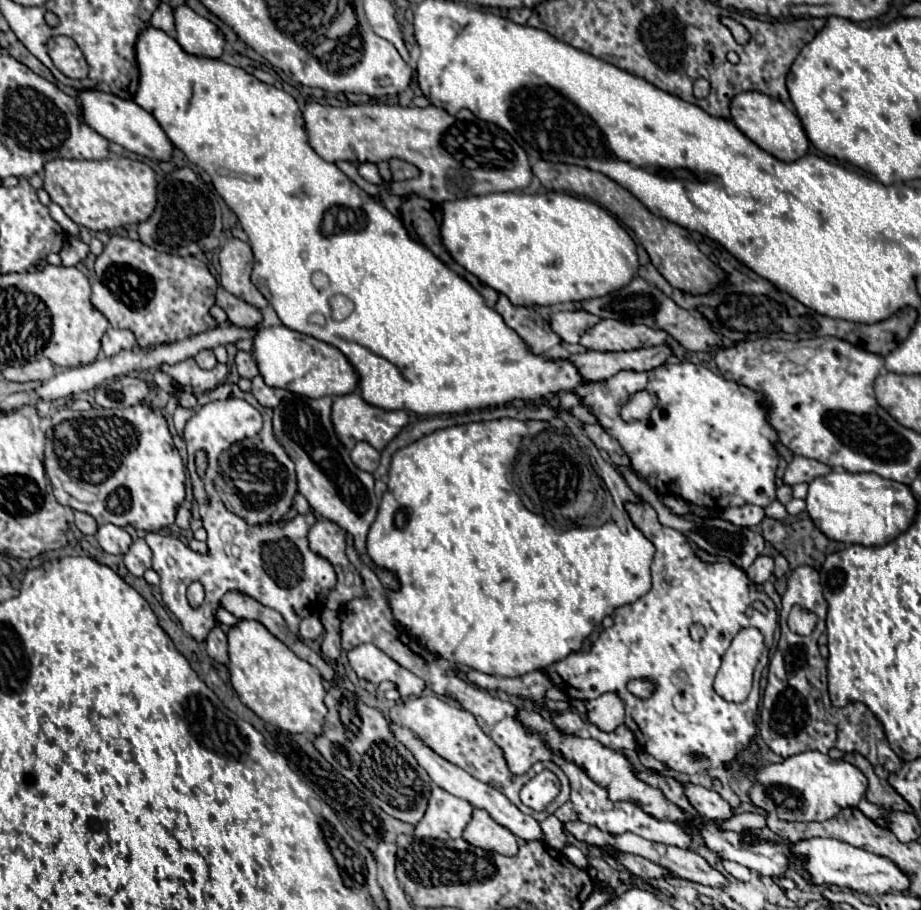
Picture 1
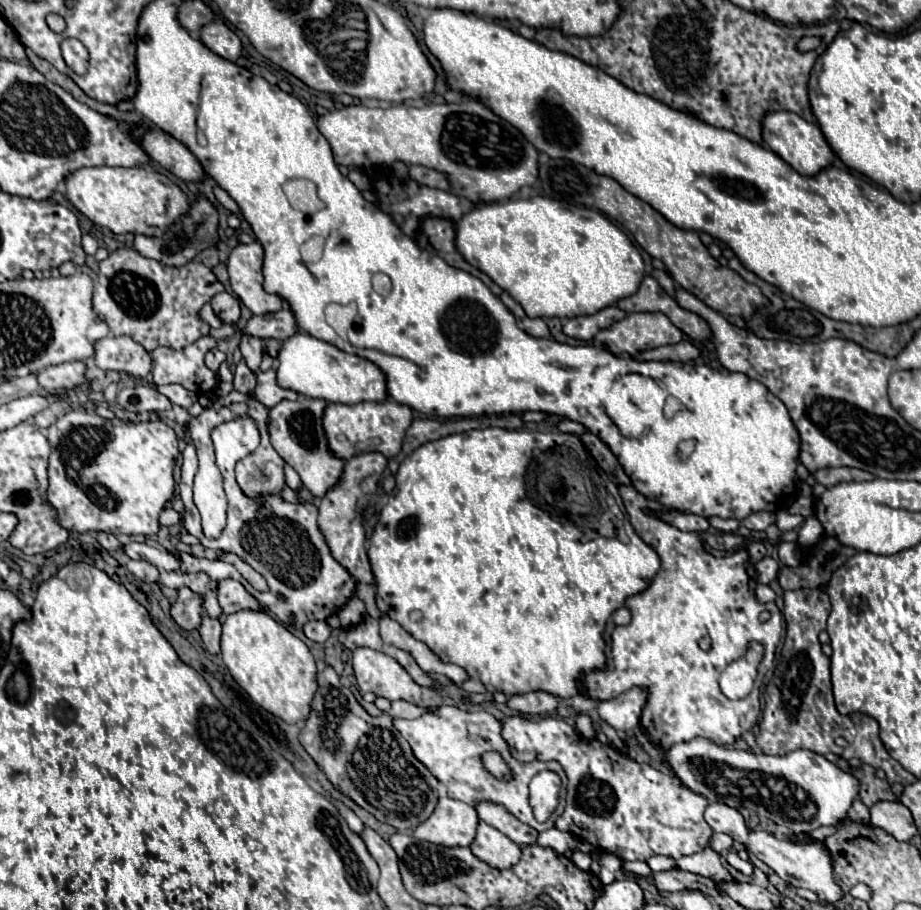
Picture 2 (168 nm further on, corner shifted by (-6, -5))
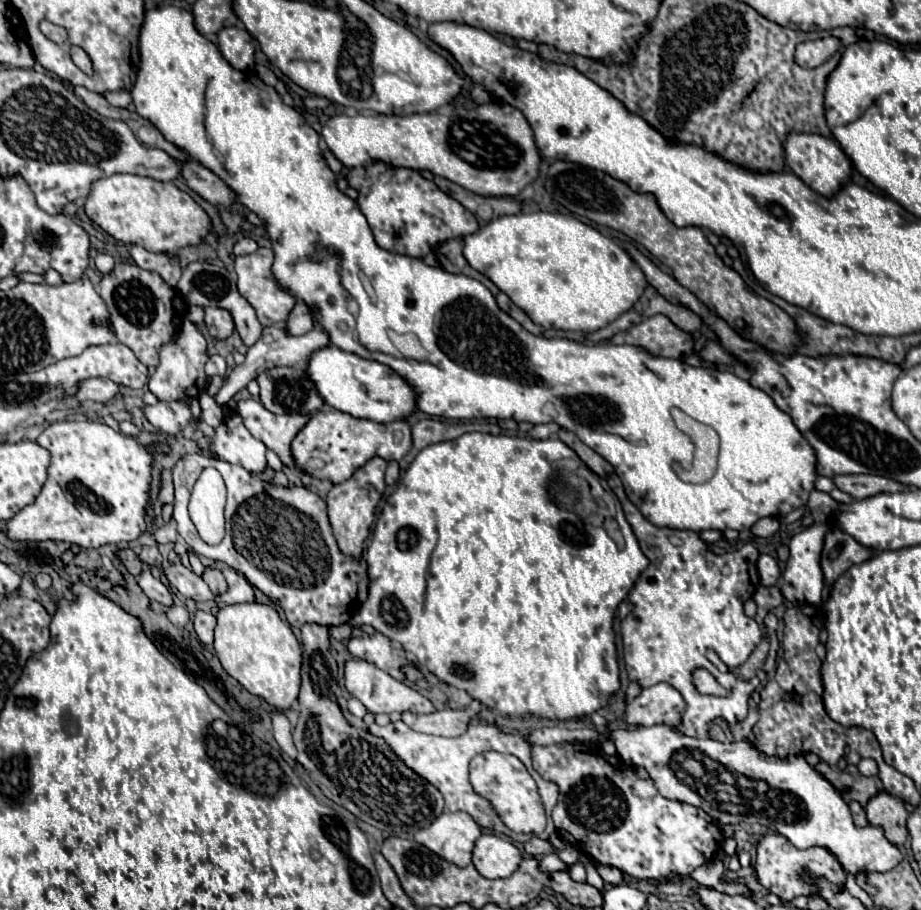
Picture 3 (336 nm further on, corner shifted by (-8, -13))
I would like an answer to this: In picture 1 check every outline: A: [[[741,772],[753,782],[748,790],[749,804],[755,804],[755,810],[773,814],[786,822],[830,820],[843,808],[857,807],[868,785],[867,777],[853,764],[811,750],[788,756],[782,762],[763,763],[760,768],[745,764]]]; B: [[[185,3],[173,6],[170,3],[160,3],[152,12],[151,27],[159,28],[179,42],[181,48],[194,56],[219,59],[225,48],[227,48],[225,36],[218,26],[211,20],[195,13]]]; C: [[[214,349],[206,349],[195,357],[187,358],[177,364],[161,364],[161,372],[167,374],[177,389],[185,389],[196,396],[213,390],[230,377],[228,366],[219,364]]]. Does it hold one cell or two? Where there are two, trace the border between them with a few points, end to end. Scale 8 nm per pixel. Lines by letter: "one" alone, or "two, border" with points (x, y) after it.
A: one
B: two, border (174, 6), (174, 21), (174, 36)
C: two, border (195, 357), (195, 361), (205, 369), (209, 369), (218, 363)

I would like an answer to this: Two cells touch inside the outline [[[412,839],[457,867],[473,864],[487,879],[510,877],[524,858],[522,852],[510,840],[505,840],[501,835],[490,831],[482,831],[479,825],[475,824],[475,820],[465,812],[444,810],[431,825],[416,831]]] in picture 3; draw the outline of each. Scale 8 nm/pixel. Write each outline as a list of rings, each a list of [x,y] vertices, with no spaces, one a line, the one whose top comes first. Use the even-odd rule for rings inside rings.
[[[444,810],[431,825],[419,829],[412,839],[431,852],[457,865],[472,864],[472,851],[482,830],[465,812]]]
[[[483,831],[475,841],[472,864],[487,879],[510,877],[523,860],[522,852],[501,835]]]

